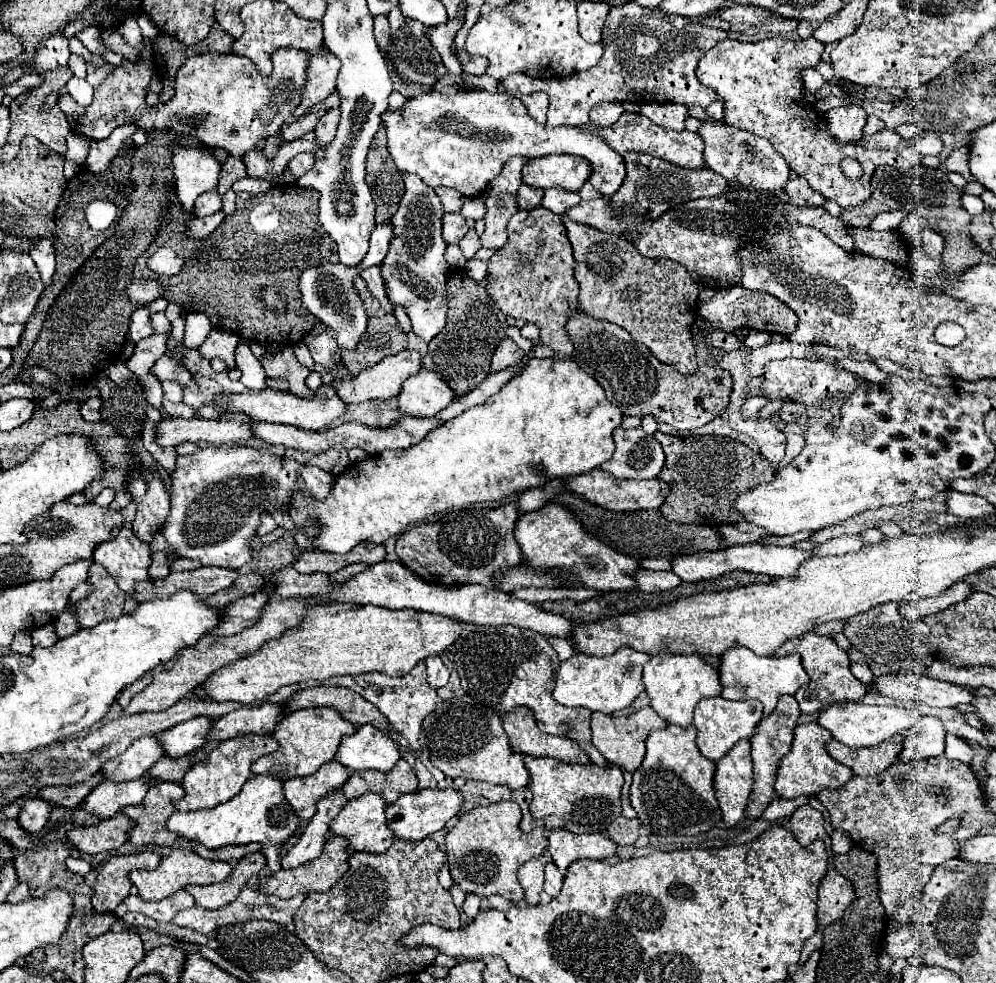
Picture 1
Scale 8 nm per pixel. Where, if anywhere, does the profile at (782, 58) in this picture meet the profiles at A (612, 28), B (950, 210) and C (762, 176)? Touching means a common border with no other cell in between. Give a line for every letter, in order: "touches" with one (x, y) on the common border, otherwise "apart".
A: touches (697, 65)
B: touches (870, 184)
C: touches (764, 139)

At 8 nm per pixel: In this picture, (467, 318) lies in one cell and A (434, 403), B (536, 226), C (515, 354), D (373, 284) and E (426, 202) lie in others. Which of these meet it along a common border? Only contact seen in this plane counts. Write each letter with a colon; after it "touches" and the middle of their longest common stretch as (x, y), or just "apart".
A: touches (442, 378)
B: touches (492, 298)
C: touches (493, 353)
D: apart
E: touches (441, 329)

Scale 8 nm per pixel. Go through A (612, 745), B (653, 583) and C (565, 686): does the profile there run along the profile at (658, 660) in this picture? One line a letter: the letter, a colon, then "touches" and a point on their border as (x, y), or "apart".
A: touches (658, 714)
B: apart
C: touches (642, 673)

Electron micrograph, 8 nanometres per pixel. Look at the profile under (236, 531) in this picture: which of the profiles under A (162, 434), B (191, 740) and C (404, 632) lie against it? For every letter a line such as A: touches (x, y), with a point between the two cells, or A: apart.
A: touches (225, 445)
B: apart
C: apart

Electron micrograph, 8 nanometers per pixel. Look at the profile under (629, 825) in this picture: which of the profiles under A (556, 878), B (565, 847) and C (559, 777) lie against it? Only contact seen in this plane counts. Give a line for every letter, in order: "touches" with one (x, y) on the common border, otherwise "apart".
A: apart
B: touches (612, 839)
C: touches (612, 822)

